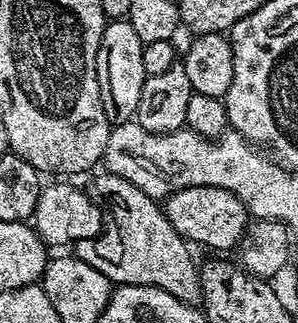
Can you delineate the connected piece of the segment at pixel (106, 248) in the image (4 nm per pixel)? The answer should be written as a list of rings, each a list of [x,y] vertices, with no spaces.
[[[102,172],[102,175],[95,180],[94,183],[88,187],[90,197],[101,207],[103,216],[102,230],[99,232],[98,237],[92,239],[80,239],[78,242],[73,243],[73,253],[80,259],[88,264],[92,264],[92,268],[96,268],[96,272],[104,272],[104,276],[108,276],[111,284],[118,286],[155,286],[164,292],[168,292],[172,296],[176,296],[183,302],[185,306],[198,306],[202,301],[202,276],[199,267],[194,267],[194,258],[190,255],[191,247],[188,245],[186,239],[179,236],[176,228],[172,228],[172,224],[166,218],[166,211],[155,199],[150,198],[144,192],[140,192],[140,188],[136,188],[136,184],[128,184],[128,180],[124,180],[120,176],[111,174],[109,172]]]

